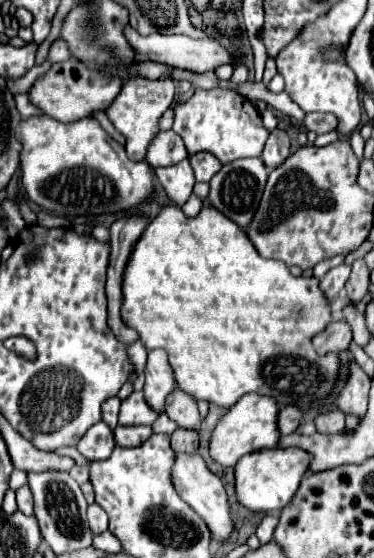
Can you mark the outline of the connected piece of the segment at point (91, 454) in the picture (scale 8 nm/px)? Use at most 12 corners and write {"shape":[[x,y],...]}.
{"shape":[[105,422],[81,436],[77,450],[91,462],[109,458],[115,438]]}

